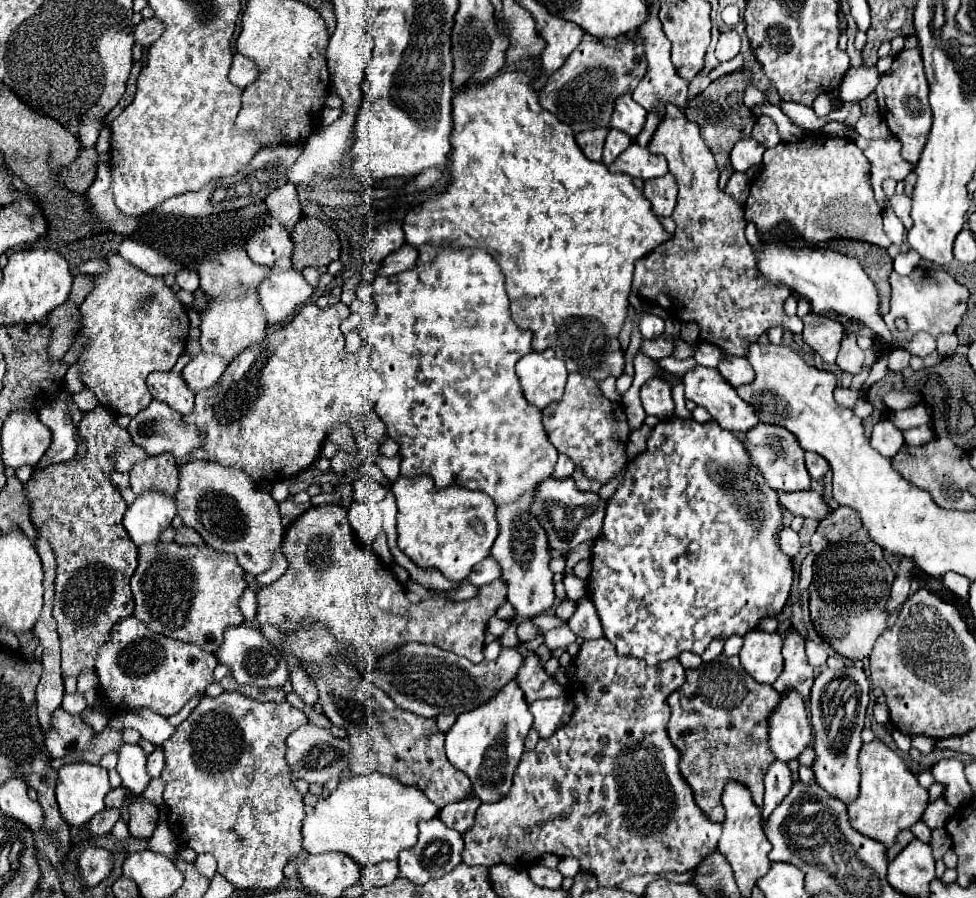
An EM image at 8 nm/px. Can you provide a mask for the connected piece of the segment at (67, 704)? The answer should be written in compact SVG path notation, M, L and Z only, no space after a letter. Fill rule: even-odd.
M78 693L64 695L62 709L66 709L66 713L70 713L70 715L80 715L80 713L86 709L86 701L84 701L82 695L78 695Z

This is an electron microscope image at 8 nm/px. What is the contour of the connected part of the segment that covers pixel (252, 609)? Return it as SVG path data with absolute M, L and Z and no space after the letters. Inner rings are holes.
M254 583L252 587L248 587L246 589L246 593L242 595L242 599L240 599L240 611L242 611L242 615L244 615L244 619L248 619L248 621L252 621L254 619L254 615L256 615L256 591L258 591L260 587L258 587L258 583Z

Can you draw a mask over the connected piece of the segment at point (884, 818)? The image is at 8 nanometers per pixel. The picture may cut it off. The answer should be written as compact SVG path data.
M880 739L862 745L858 755L858 767L860 791L858 797L848 805L850 823L862 835L890 847L894 845L898 831L912 827L922 817L928 805L928 791L918 785L916 777L910 773L904 759L892 749L888 749Z

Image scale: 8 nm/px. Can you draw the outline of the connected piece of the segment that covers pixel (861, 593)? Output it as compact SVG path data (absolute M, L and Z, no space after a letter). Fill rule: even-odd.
M866 529L850 535L840 543L830 543L814 561L814 583L810 591L810 619L816 633L832 645L836 653L858 661L870 655L876 637L888 627L884 605L890 597L894 571L884 559L884 551L868 539ZM842 617L844 623L834 621Z

